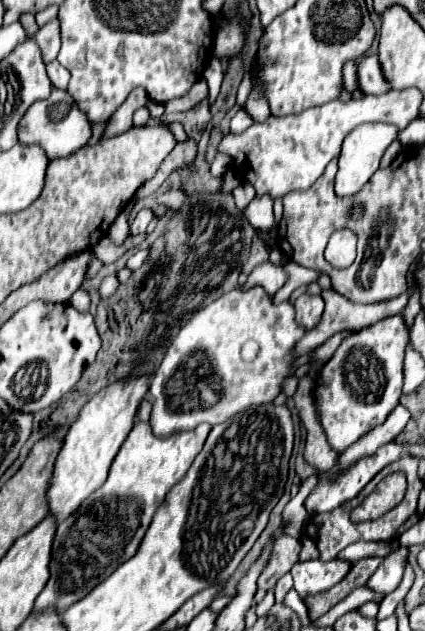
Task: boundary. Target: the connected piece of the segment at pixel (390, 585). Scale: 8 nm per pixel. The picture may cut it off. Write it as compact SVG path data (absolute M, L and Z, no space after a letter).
M399 546L395 552L391 552L381 566L375 570L375 574L369 578L369 588L379 592L379 594L389 594L397 588L397 584L403 578L403 572L407 568L407 560L409 560L409 548Z

